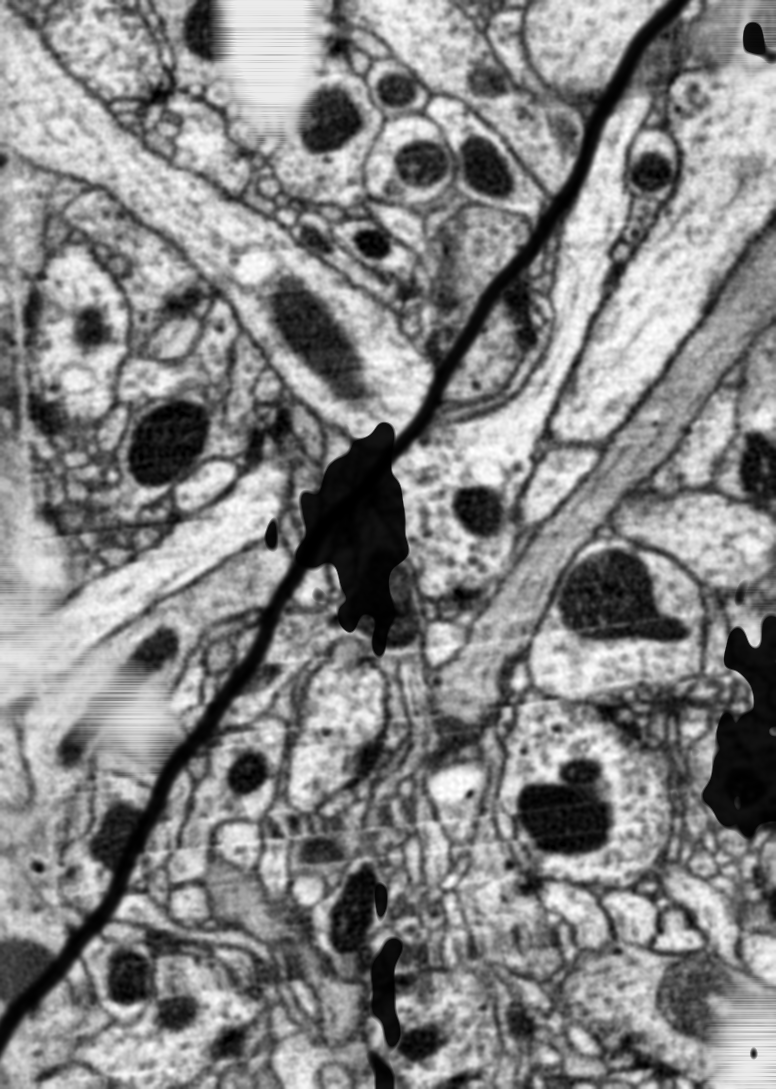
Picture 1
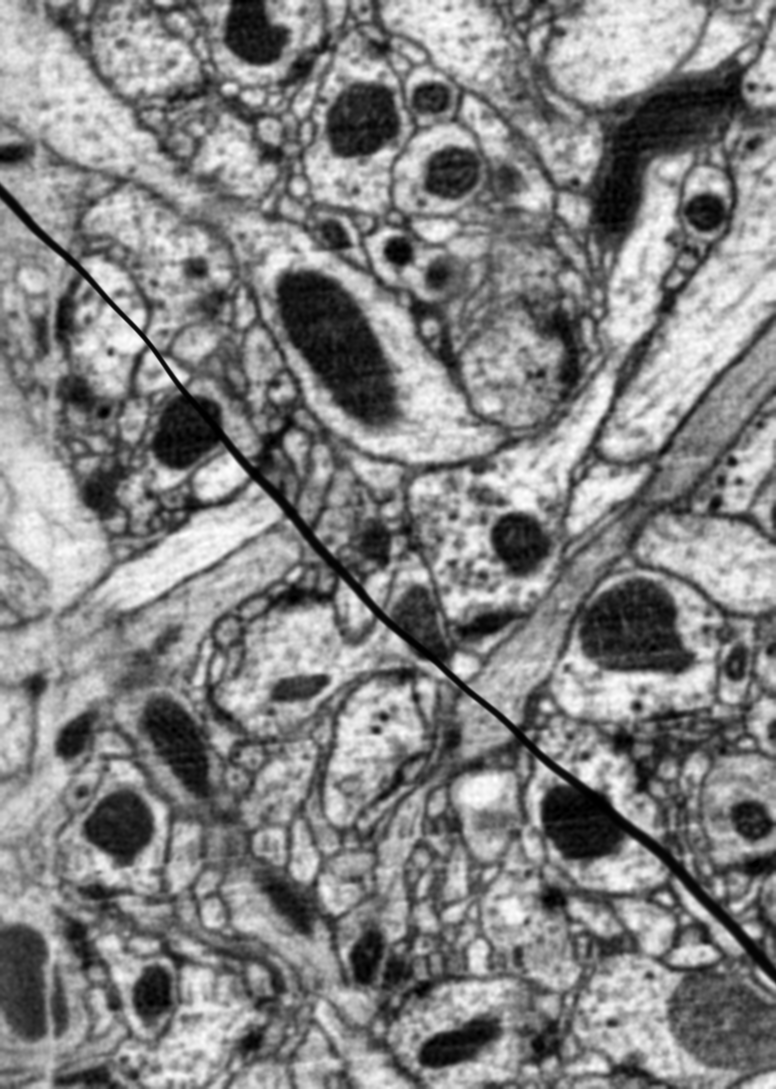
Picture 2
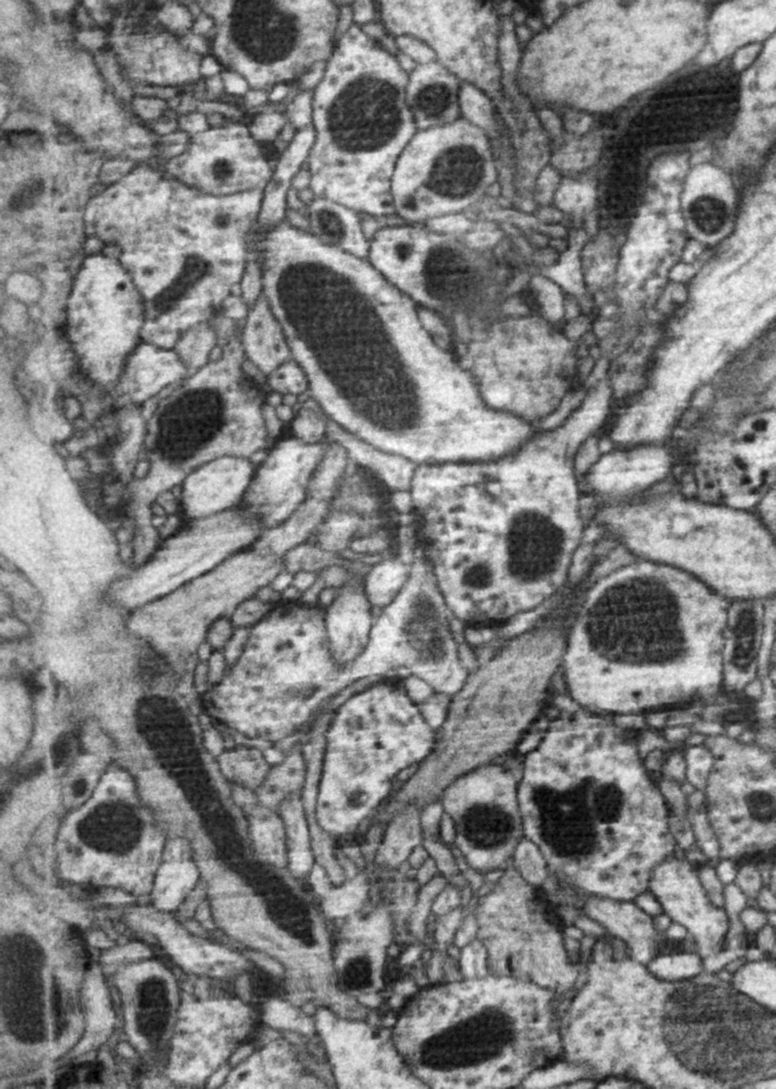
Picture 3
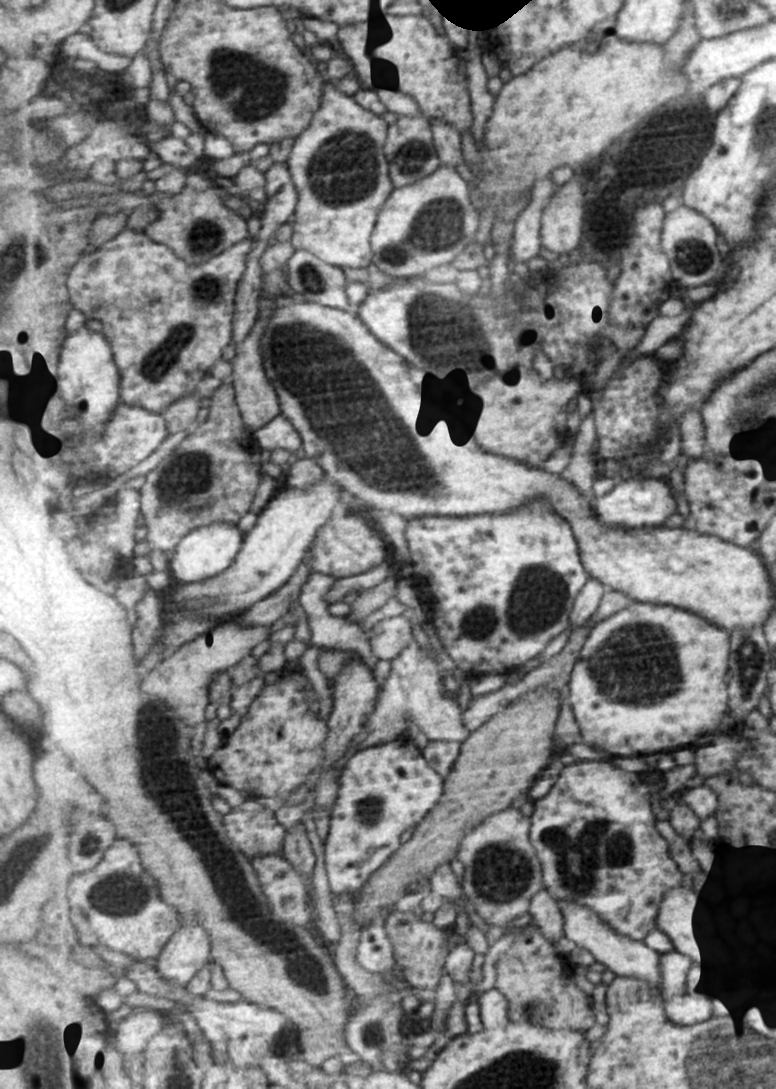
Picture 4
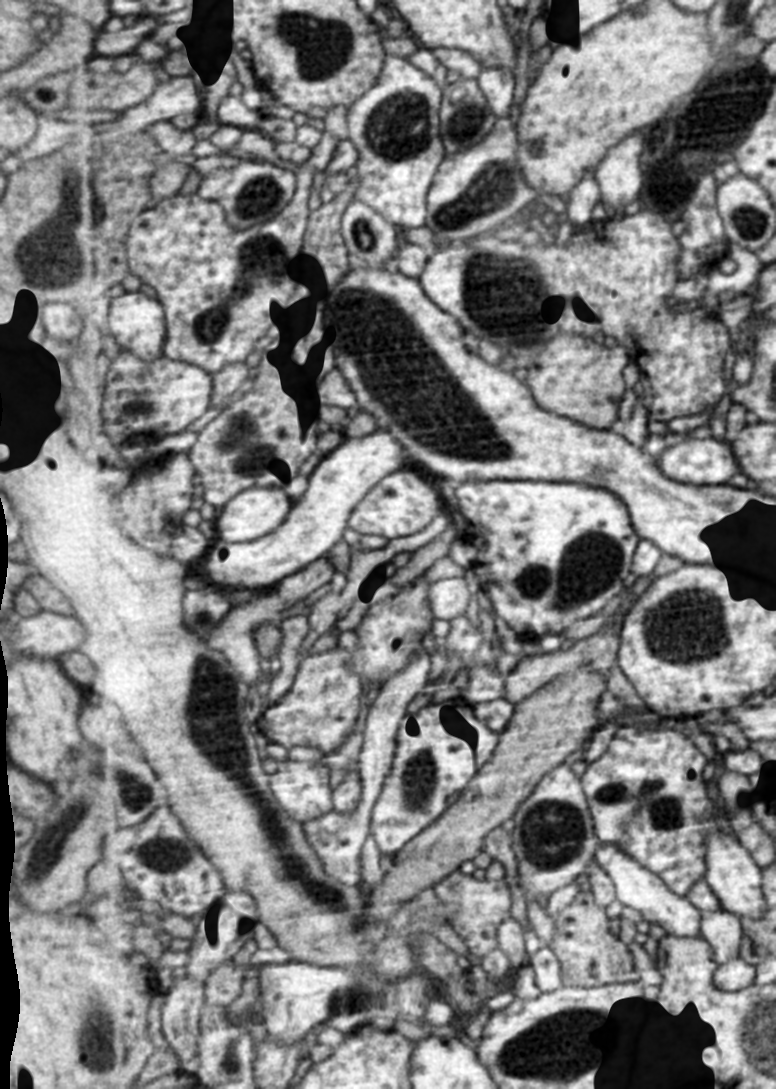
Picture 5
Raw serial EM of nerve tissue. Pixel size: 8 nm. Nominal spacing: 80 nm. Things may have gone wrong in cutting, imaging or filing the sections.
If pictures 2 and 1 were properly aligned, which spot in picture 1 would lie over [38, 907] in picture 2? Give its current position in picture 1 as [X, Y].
[48, 927]

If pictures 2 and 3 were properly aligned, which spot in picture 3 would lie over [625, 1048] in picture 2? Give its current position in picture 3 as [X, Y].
[618, 1055]

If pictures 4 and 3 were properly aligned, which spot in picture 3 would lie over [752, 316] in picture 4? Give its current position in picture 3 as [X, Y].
[766, 279]

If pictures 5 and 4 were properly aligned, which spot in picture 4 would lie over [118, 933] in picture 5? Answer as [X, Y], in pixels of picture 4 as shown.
[68, 975]

